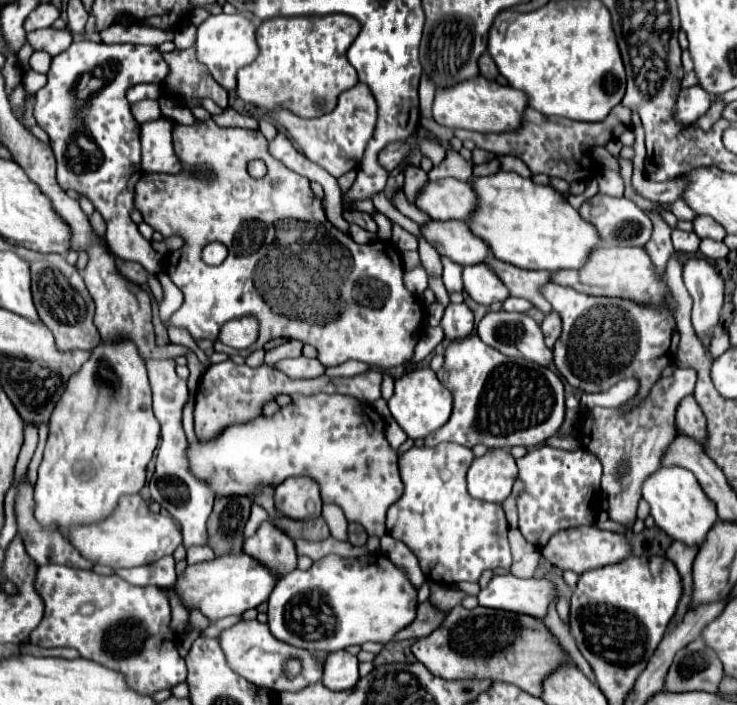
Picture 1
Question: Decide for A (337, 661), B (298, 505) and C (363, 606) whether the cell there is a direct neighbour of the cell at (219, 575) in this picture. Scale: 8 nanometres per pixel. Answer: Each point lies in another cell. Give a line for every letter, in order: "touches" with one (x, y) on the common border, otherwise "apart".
A: apart
B: apart
C: touches (272, 590)

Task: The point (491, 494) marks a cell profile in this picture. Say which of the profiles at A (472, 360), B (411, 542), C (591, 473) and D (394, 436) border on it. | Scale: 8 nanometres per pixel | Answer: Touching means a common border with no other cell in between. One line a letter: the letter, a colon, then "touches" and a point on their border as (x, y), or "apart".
A: touches (498, 448)
B: touches (466, 484)
C: touches (516, 467)
D: apart

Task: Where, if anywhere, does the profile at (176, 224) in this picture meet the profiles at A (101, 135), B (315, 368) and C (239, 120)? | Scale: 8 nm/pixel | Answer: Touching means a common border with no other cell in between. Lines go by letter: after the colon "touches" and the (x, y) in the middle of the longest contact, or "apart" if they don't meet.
A: touches (134, 190)
B: touches (320, 362)
C: touches (233, 127)

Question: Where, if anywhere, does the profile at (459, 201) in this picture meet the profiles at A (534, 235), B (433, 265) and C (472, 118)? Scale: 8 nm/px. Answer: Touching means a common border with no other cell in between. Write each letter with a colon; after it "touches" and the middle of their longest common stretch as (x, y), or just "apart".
A: touches (477, 199)
B: apart
C: apart

